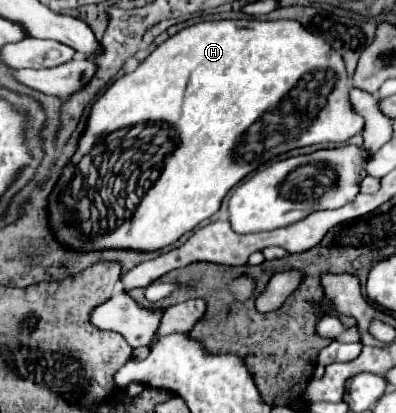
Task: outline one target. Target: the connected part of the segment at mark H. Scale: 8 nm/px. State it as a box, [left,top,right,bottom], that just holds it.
[48,20,364,252]

